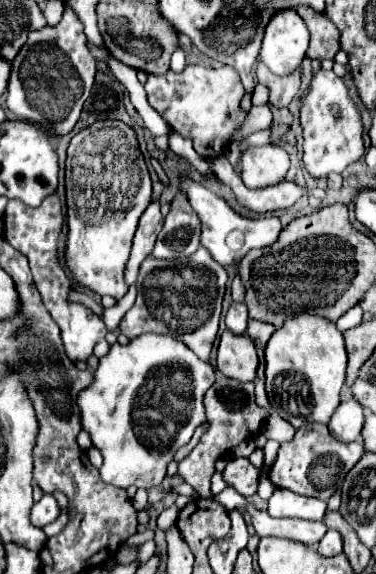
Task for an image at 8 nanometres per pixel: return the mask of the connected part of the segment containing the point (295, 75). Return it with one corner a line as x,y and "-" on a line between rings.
258,62
256,76
258,76
258,82
268,86
270,104
276,108
288,106
300,90
300,70
294,70
292,74
286,74
286,76
274,76
272,72
268,72
268,68
262,62

